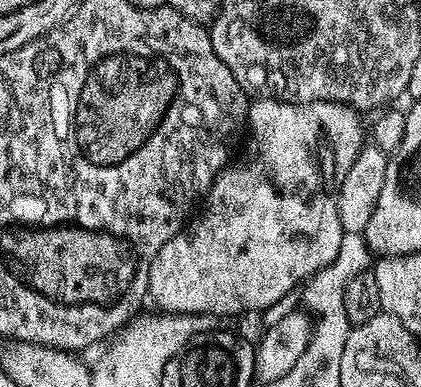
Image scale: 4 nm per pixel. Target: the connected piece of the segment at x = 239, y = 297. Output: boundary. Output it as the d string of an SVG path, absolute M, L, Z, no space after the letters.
M269 98L251 99L246 109L248 136L250 132L246 153L239 160L237 157L233 162L227 164L218 173L213 186L204 197L204 203L201 205L201 208L203 207L202 213L200 213L200 208L197 215L187 223L181 232L176 233L168 242L164 242L164 246L160 246L160 254L156 254L156 258L150 264L149 299L151 301L154 299L162 307L159 309L166 314L189 314L215 318L238 316L241 312L262 312L265 308L280 303L294 287L295 291L299 286L305 284L311 276L324 270L324 266L328 266L328 262L332 262L332 258L336 258L336 253L340 250L340 238L343 230L340 226L340 214L338 213L338 191L340 190L340 182L344 182L344 174L348 174L352 162L356 162L356 154L360 154L364 143L364 124L362 128L361 119L363 120L363 117L350 105L337 104L327 100L308 102L307 104L289 104L283 100Z

